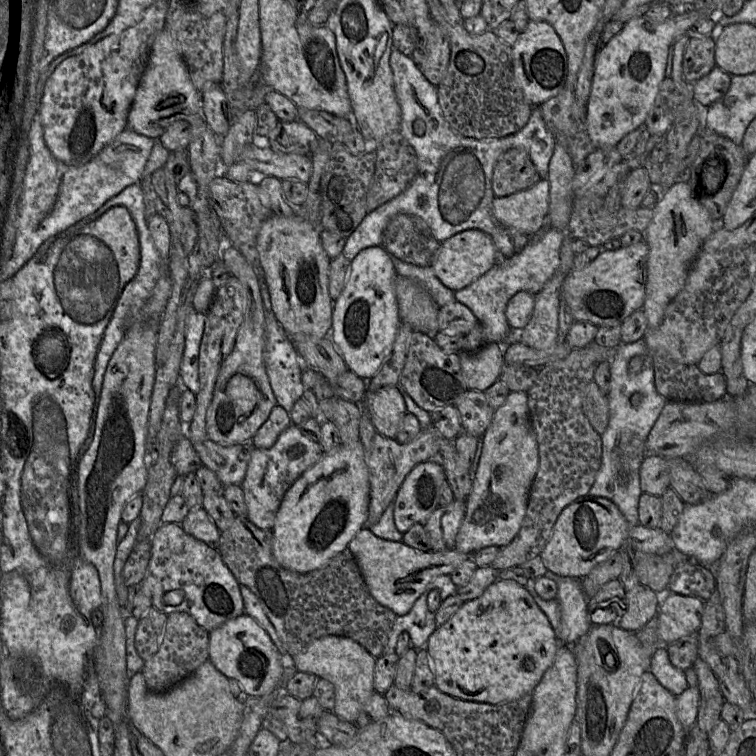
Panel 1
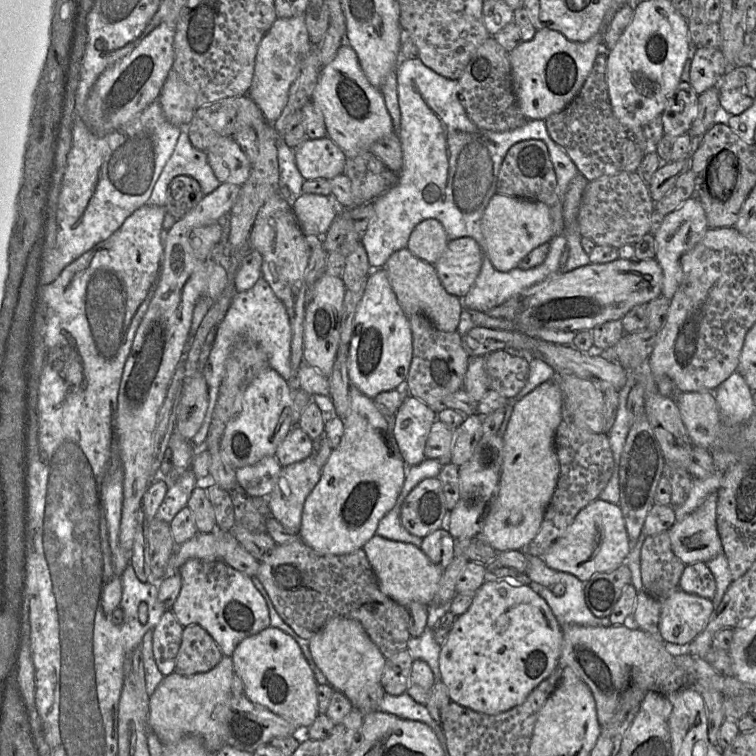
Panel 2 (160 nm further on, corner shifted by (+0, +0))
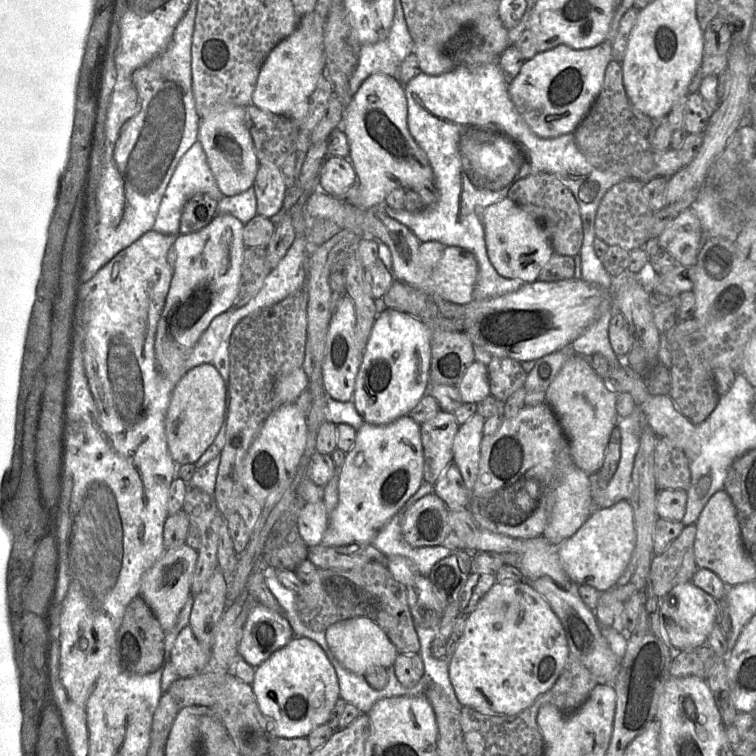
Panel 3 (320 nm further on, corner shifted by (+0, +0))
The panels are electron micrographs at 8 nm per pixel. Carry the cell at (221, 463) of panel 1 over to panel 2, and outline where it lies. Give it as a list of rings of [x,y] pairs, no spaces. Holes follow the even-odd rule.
[[[268,456],[254,465],[237,468],[235,472],[238,483],[248,496],[268,496],[282,467],[274,456]]]

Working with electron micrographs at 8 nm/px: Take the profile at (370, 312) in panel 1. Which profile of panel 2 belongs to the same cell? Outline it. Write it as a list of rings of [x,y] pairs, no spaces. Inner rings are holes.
[[[384,268],[375,269],[367,275],[365,292],[357,306],[353,325],[347,361],[349,378],[352,385],[373,401],[379,393],[395,390],[406,382],[413,354],[410,318],[401,308]]]

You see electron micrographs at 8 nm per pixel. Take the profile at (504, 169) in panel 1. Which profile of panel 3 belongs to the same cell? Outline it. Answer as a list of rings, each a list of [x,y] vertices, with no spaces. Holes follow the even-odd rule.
[[[540,173],[522,178],[510,187],[507,197],[541,224],[554,253],[572,258],[579,255],[584,237],[579,205],[572,192],[555,175]]]

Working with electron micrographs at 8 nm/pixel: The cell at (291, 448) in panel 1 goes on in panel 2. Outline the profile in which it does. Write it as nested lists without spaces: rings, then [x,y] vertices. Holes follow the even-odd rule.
[[[313,456],[283,466],[267,497],[270,514],[289,531],[298,530],[307,496],[320,479],[321,469]]]

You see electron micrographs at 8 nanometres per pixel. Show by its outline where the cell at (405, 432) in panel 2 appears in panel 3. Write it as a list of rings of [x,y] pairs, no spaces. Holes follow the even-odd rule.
[[[440,410],[421,424],[424,480],[435,485],[453,461],[453,442],[460,424],[453,413]]]

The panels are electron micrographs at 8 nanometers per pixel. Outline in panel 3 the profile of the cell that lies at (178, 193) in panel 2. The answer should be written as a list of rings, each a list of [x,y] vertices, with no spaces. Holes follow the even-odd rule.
[[[208,193],[190,196],[182,208],[180,232],[191,233],[205,227],[217,214],[218,202]]]

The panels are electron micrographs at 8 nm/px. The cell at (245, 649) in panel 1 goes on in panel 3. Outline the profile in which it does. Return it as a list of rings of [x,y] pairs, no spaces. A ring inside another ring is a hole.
[[[297,635],[255,667],[251,686],[260,710],[272,722],[275,737],[283,738],[307,738],[319,725],[328,722],[340,697],[337,673],[325,651],[315,641]]]

